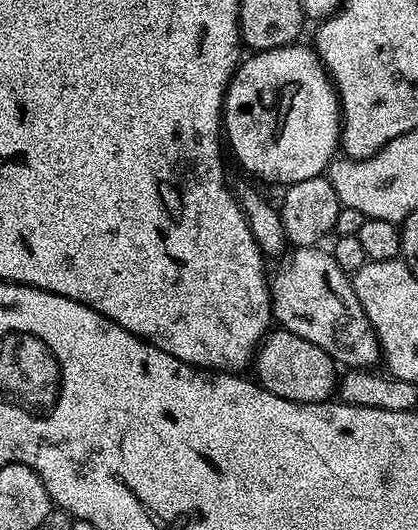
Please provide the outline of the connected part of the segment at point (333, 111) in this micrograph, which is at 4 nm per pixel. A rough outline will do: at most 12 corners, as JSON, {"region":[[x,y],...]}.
{"region":[[315,48],[261,49],[224,96],[226,145],[279,187],[321,176],[340,102]]}

